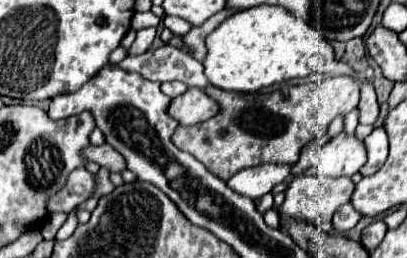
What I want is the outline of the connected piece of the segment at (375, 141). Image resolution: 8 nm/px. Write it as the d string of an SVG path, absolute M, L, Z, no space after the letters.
M382 126L374 128L372 134L364 140L366 142L366 150L368 150L368 162L362 166L362 176L370 176L376 170L382 168L382 164L386 162L388 156L388 134Z

